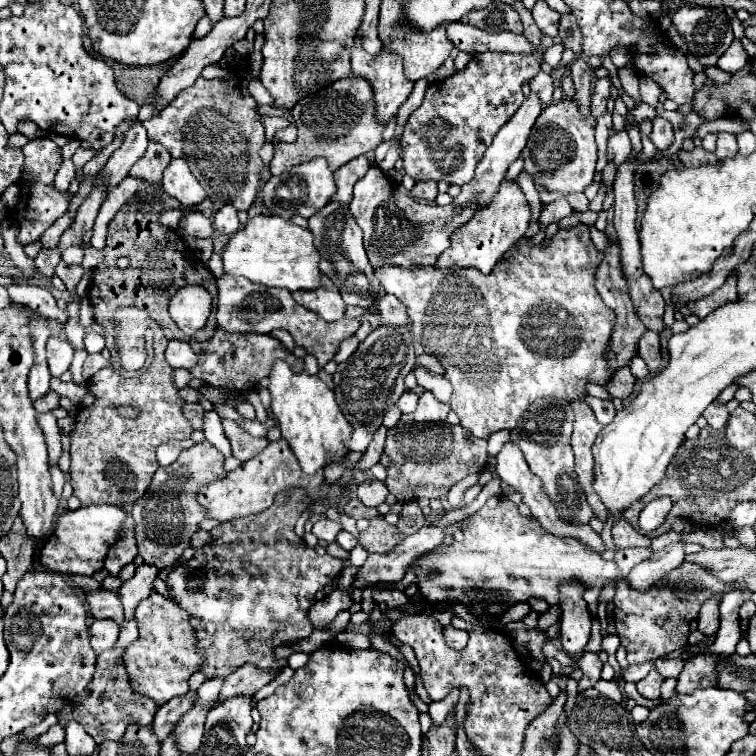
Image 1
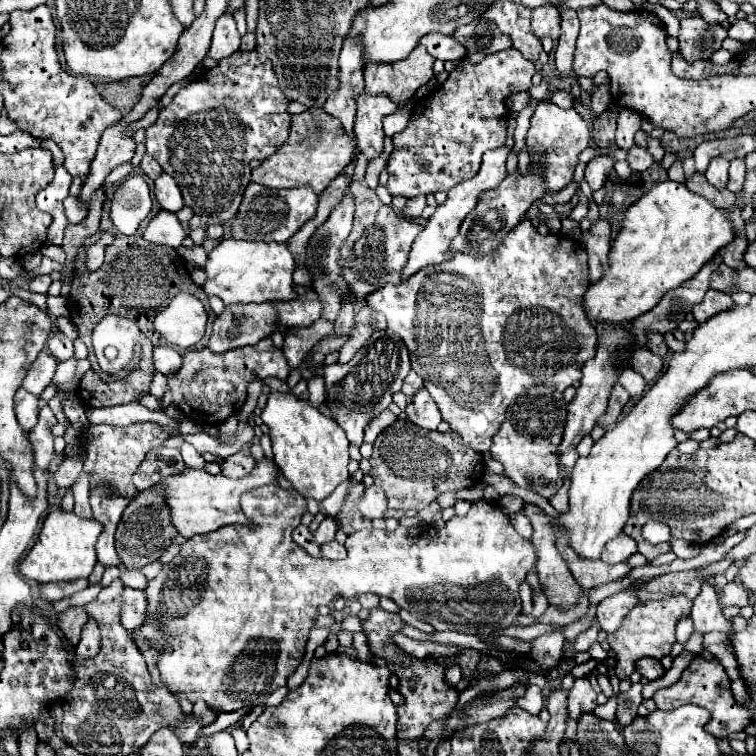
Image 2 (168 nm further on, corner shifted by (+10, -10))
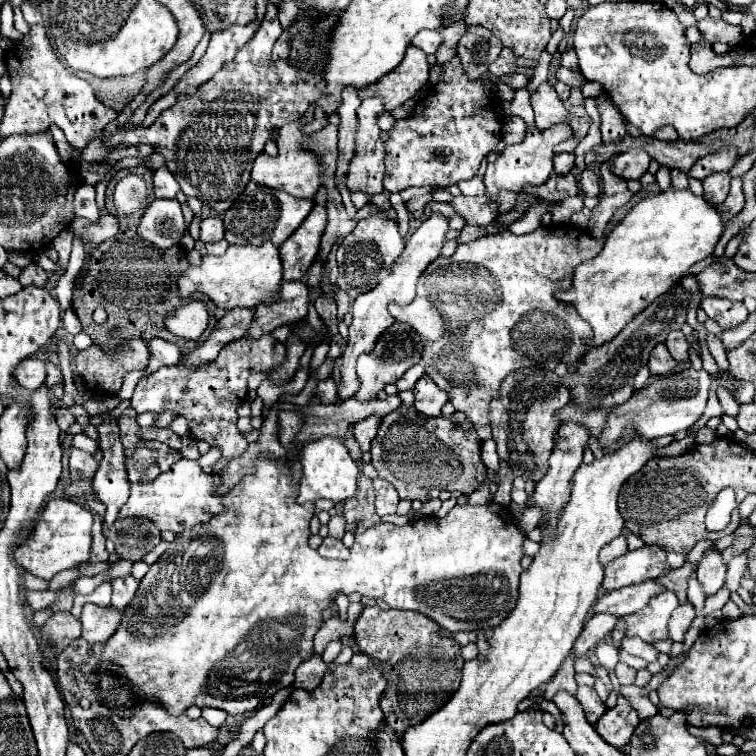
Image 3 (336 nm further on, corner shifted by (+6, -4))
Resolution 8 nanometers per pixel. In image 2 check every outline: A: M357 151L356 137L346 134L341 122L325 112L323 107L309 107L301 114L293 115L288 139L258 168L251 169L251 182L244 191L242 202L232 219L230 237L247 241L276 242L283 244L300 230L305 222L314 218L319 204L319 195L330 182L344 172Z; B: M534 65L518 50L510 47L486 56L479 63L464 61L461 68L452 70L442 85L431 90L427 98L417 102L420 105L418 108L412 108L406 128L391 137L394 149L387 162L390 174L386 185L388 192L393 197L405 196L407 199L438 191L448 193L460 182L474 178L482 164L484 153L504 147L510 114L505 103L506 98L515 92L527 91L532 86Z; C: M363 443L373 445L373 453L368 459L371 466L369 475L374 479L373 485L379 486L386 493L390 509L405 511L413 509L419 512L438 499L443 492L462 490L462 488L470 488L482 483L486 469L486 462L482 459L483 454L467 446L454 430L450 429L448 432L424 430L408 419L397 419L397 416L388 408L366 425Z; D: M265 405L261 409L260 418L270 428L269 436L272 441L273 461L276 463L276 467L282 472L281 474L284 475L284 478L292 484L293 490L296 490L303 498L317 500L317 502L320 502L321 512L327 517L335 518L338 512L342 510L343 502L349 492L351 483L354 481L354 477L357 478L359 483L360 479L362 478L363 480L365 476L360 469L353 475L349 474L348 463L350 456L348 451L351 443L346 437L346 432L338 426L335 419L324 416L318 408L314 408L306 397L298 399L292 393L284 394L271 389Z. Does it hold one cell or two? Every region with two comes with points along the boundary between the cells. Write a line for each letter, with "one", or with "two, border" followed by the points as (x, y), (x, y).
A: two, border (251, 181), (274, 188), (291, 188), (307, 185), (318, 195)
B: one
C: two, border (396, 420), (390, 423), (375, 438), (373, 444)
D: two, border (351, 475), (335, 488), (320, 502)

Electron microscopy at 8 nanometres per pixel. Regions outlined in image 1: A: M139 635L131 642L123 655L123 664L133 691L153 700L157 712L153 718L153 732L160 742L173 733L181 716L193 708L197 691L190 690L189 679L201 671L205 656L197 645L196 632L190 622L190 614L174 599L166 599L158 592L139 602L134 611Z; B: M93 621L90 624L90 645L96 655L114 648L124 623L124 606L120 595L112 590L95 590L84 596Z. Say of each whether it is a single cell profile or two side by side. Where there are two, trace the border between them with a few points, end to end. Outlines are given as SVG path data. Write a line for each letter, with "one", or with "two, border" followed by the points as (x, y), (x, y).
A: two, border (189, 689), (183, 696), (172, 696), (157, 707)
B: two, border (93, 619), (109, 618), (119, 627)

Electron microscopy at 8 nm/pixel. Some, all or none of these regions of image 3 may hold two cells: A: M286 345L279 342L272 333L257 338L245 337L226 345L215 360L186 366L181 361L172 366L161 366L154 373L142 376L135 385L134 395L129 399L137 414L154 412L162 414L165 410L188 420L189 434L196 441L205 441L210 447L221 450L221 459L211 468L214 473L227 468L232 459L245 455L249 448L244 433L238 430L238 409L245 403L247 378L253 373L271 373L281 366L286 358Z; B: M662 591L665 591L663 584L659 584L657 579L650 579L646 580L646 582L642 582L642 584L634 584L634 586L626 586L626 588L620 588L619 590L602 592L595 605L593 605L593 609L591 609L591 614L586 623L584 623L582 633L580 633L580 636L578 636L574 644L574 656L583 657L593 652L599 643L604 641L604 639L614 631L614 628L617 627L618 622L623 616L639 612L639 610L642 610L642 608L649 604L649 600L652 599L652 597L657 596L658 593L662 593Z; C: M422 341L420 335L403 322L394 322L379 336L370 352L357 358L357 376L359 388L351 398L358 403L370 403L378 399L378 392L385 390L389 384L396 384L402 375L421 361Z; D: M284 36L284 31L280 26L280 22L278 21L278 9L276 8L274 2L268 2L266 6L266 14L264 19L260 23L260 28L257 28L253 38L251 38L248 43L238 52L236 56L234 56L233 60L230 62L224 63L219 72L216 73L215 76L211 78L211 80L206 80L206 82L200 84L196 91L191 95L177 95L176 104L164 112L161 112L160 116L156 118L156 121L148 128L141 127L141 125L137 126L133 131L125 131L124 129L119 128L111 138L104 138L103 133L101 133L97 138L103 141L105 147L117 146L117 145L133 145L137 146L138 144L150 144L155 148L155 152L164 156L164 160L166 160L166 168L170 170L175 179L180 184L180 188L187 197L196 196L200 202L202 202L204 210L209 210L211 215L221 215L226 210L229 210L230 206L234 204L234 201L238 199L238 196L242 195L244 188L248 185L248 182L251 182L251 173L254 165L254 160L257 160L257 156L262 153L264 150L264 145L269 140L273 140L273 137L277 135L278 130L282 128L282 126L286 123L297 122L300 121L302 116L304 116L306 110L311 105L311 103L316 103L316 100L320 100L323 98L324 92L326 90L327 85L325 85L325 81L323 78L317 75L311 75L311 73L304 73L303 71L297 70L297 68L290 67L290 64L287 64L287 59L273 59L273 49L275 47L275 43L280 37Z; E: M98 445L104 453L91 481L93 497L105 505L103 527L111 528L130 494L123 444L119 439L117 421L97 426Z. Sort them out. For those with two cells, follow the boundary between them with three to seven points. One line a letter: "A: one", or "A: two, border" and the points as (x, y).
A: one
B: two, border (591, 614), (593, 612), (608, 612), (621, 618)
C: one
D: one
E: one

